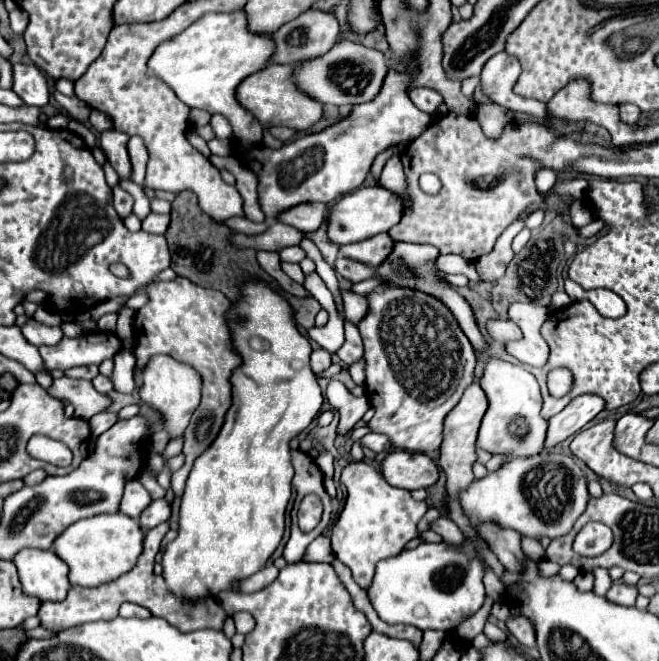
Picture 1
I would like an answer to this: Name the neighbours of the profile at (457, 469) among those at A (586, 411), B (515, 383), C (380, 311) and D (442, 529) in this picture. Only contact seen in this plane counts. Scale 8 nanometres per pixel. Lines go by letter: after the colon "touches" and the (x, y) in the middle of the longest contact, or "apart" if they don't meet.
A: apart
B: touches (484, 414)
C: touches (452, 409)
D: touches (456, 524)

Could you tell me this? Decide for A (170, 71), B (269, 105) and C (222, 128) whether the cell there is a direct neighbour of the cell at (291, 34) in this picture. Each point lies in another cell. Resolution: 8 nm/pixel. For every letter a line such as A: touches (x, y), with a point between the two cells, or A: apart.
A: touches (273, 49)
B: touches (281, 63)
C: apart

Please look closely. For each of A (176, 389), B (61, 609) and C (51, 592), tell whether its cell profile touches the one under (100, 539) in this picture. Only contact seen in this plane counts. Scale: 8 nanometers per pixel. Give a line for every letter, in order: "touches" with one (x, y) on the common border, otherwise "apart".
A: apart
B: touches (119, 575)
C: touches (64, 563)

